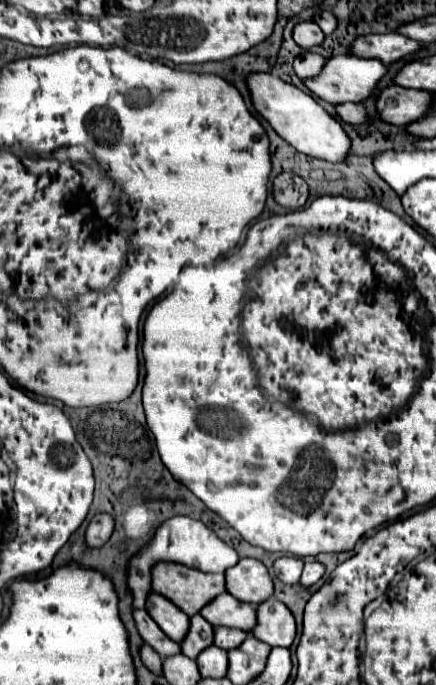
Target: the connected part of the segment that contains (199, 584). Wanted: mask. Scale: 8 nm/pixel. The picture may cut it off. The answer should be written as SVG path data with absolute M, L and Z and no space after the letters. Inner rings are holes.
M157 562L151 568L151 588L193 616L211 598L225 592L225 576L205 574L175 562Z

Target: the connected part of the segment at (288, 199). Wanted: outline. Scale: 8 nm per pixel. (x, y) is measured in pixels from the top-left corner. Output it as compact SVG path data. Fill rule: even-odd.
M279 174L273 180L273 198L277 204L285 208L291 208L291 210L301 208L307 202L307 194L309 194L309 188L305 180L295 174Z

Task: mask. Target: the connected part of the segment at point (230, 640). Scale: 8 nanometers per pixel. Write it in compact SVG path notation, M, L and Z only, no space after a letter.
M215 626L215 640L213 640L213 644L223 648L223 650L231 650L231 648L239 646L245 638L247 638L247 632L239 630L239 628Z

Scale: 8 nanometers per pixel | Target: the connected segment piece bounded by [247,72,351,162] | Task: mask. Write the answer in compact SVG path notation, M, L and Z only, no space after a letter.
M269 72L247 74L247 90L255 110L295 150L327 162L339 162L349 154L349 146L351 146L349 136L343 132L341 124L313 100L311 94L295 88L293 84L283 82L279 76Z

